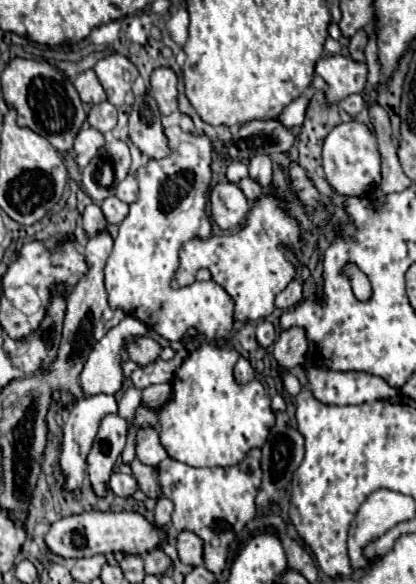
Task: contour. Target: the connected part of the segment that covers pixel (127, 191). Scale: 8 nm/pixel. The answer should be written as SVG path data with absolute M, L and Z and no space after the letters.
M126 176L118 186L116 186L116 196L126 202L126 204L132 204L138 196L138 184L136 184L136 178L134 176Z

